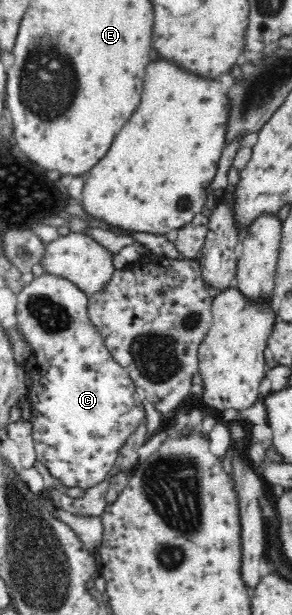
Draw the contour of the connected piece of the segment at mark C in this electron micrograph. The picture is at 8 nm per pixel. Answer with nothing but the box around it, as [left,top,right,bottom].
[16,271,146,491]

